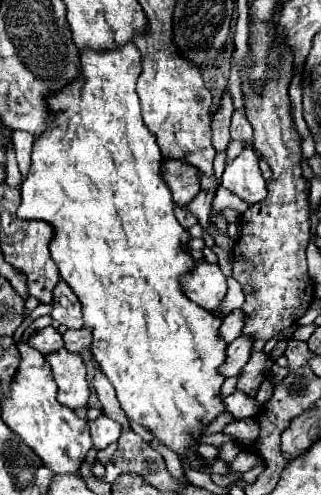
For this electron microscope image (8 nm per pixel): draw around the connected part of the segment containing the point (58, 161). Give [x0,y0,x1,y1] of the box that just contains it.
[17,42,225,470]

